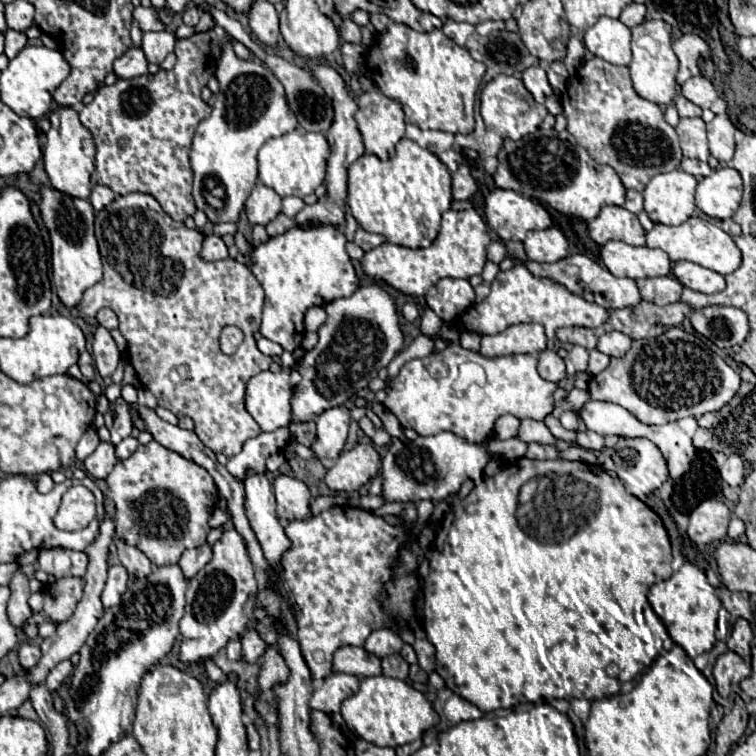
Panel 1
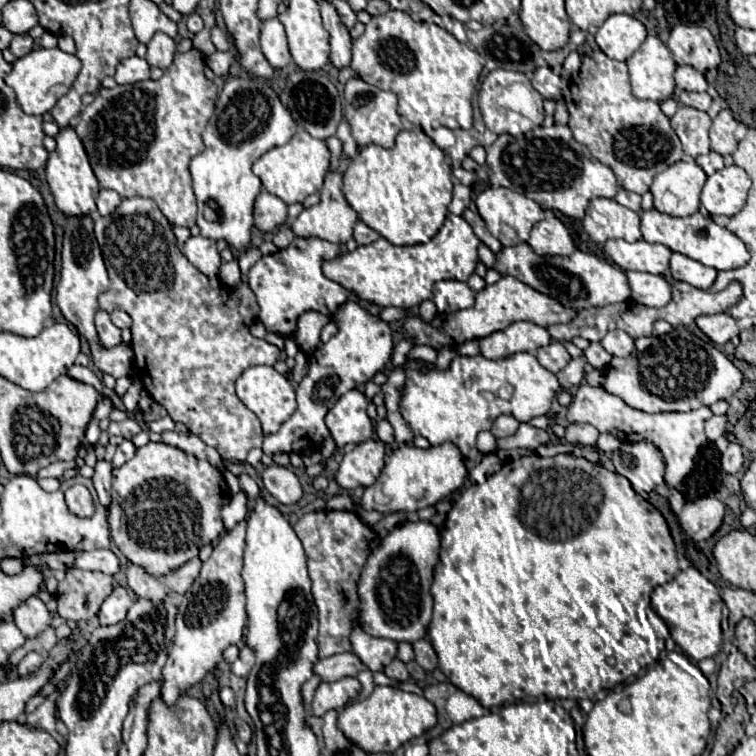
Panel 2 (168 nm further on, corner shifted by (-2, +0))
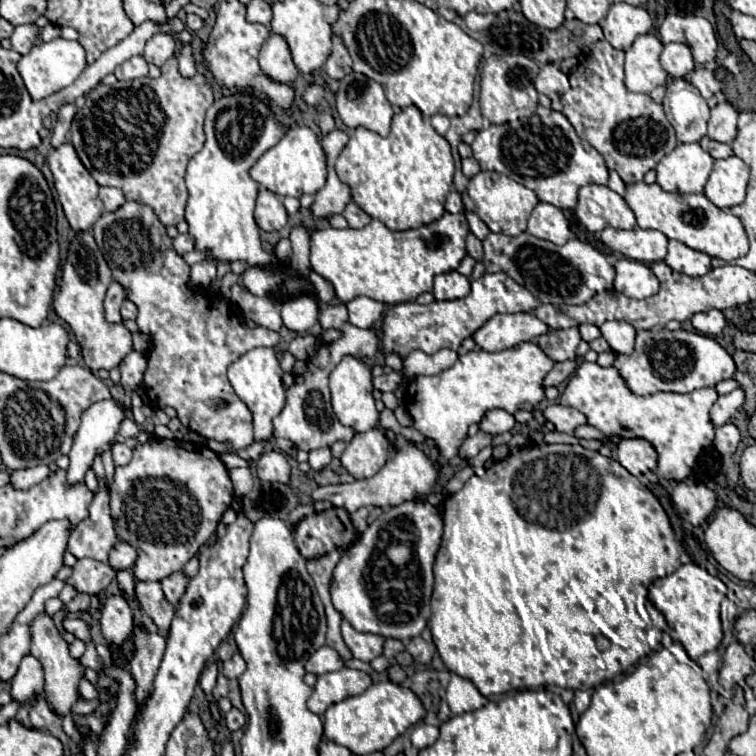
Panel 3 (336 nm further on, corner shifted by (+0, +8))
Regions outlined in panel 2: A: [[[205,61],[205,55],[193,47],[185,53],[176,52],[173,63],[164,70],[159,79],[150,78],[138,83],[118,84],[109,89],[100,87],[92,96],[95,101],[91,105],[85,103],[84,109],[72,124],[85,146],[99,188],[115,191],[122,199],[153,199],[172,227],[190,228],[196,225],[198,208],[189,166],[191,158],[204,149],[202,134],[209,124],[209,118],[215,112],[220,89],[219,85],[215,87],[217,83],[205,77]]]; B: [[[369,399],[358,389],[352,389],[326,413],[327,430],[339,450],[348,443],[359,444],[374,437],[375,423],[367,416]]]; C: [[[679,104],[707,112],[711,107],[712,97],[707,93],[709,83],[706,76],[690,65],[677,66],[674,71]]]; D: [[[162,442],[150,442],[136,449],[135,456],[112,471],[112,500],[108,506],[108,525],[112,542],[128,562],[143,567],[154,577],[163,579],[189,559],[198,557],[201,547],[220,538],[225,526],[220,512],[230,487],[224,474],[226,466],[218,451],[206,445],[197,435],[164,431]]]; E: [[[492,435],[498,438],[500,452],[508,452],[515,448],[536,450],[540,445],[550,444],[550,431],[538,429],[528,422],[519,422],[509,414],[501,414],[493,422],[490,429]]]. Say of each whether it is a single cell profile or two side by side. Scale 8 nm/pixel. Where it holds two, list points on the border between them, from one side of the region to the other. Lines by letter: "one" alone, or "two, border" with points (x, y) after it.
A: one
B: one
C: two, border (677, 91), (682, 89), (706, 92)
D: two, border (161, 442), (176, 446), (199, 459), (208, 461), (223, 474)
E: two, border (520, 422), (515, 432), (498, 438)

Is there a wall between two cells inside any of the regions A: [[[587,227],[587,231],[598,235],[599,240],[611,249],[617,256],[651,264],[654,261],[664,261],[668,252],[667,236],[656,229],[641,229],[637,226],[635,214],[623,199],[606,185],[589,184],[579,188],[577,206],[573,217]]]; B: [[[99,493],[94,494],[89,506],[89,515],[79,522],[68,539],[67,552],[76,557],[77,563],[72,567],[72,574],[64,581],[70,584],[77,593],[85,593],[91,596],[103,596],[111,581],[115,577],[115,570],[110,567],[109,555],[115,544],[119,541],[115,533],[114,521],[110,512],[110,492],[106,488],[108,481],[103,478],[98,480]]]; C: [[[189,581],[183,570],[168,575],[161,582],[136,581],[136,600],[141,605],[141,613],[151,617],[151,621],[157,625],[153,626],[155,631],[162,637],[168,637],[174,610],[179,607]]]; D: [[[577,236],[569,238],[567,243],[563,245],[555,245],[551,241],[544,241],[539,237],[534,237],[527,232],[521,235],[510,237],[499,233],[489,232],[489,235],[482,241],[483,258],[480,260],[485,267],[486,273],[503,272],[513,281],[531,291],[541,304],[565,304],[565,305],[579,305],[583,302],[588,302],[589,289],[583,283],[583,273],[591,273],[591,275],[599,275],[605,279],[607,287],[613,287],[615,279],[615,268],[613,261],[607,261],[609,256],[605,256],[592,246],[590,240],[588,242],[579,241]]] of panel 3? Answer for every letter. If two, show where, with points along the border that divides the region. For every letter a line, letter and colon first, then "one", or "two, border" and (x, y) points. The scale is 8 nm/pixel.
A: two, border (636, 226), (627, 229), (607, 226), (598, 235)
B: two, border (77, 560), (83, 557), (90, 557), (107, 564)
C: two, border (161, 582), (160, 587), (164, 597), (174, 609)
D: one

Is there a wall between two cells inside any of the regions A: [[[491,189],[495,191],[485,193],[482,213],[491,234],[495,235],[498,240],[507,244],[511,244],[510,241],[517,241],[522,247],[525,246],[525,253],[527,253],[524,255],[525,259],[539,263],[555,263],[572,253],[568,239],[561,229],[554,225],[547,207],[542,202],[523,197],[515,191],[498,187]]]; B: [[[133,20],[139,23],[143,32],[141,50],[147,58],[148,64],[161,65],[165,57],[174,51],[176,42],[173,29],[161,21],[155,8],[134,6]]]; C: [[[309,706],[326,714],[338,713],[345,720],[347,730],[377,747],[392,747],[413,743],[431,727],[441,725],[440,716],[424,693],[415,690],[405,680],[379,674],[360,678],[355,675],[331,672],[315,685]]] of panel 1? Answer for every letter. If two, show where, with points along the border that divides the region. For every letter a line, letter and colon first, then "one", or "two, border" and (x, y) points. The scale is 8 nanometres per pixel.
A: two, border (553, 225), (545, 228), (531, 229), (521, 243)
B: two, border (170, 28), (148, 30), (143, 33)
C: two, border (360, 678), (358, 690), (339, 706), (340, 711)

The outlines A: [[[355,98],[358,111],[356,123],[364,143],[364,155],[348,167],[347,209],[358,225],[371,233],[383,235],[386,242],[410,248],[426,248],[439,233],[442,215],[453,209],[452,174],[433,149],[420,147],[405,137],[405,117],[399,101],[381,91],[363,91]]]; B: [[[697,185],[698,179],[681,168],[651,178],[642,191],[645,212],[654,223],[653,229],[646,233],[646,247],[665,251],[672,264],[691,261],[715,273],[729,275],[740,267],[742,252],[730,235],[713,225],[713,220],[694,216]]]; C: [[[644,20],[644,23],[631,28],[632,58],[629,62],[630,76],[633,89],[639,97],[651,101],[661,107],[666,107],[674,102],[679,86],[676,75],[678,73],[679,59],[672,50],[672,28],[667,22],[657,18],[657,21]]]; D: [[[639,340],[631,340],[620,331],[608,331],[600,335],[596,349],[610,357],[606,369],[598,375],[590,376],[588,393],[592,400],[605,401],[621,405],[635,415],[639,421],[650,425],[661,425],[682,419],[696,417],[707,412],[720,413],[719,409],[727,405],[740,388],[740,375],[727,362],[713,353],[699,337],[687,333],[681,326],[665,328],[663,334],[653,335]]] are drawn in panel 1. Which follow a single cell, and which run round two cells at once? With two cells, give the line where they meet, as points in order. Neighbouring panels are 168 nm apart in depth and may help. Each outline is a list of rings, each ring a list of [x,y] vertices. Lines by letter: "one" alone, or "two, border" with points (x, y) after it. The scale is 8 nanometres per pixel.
A: two, border (404, 137), (396, 143), (394, 155), (388, 159), (381, 159), (372, 153), (364, 154)
B: two, border (693, 216), (678, 224), (665, 224), (663, 222), (656, 222), (654, 224)
C: one
D: two, border (632, 340), (622, 356), (610, 358)

